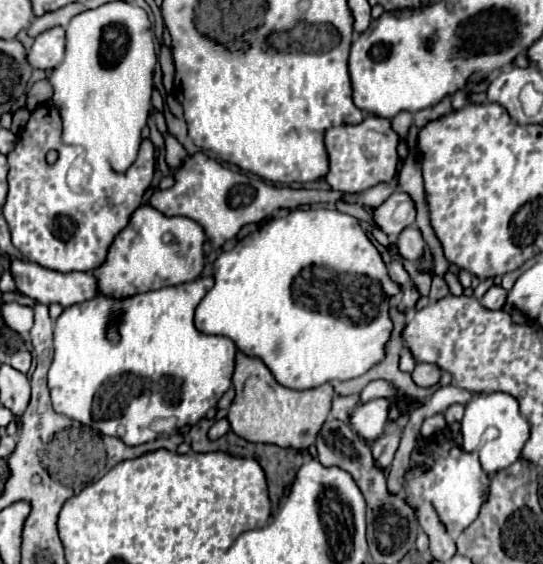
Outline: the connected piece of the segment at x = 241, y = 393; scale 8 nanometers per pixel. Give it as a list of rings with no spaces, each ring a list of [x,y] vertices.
[[[241,351],[235,359],[233,387],[235,399],[229,407],[227,419],[235,435],[253,443],[273,443],[279,447],[293,447],[299,451],[305,451],[315,443],[315,437],[329,415],[333,399],[333,387],[329,383],[307,391],[295,391],[279,385],[261,359],[249,357]]]

